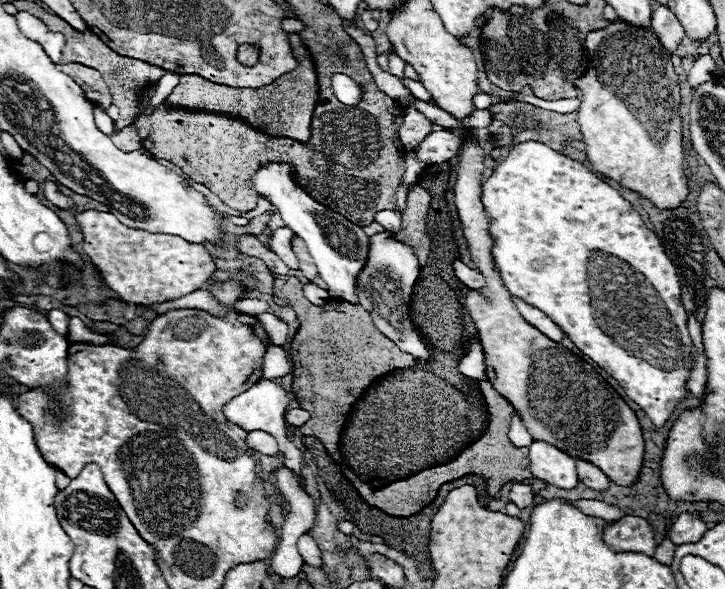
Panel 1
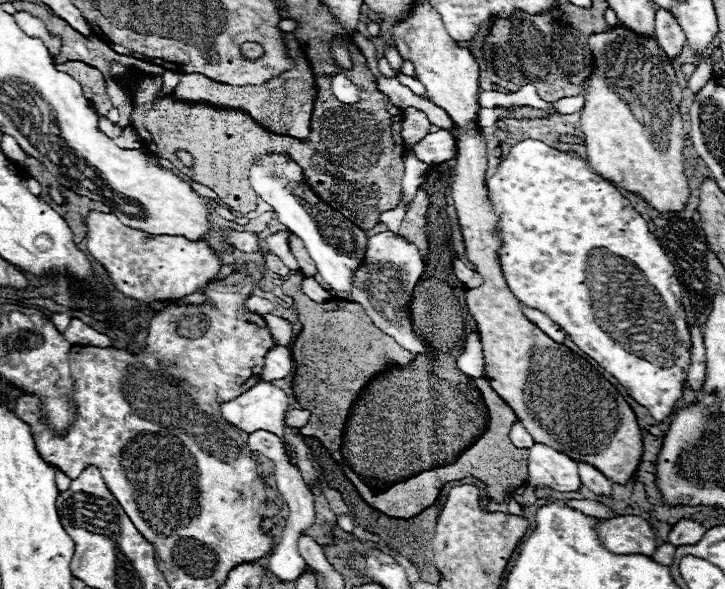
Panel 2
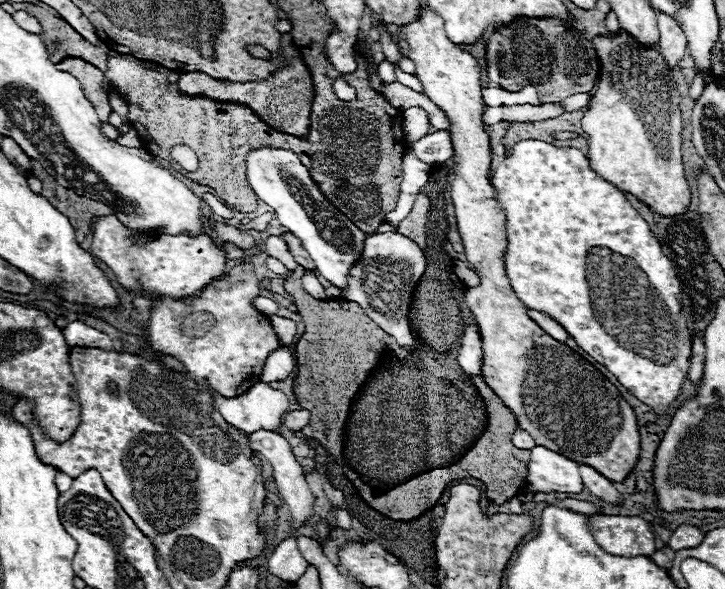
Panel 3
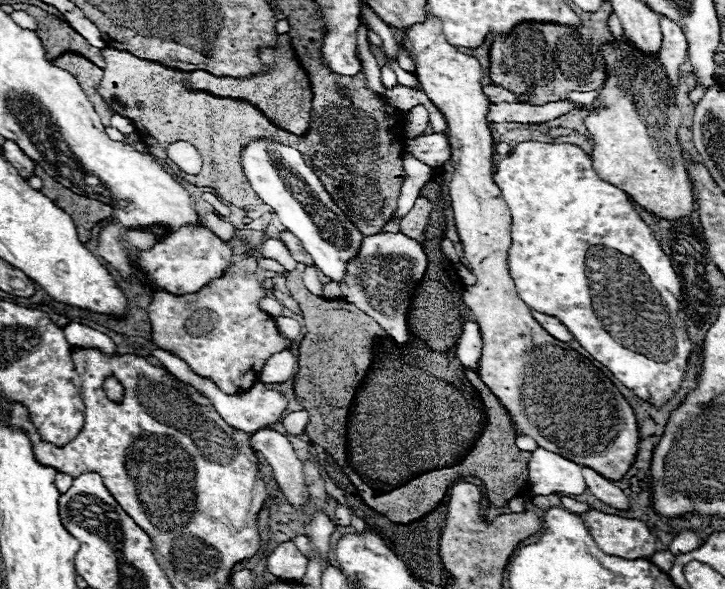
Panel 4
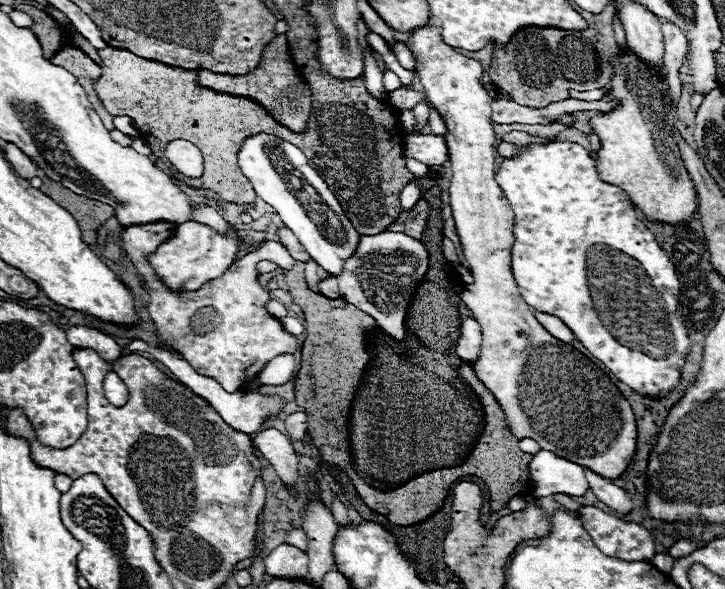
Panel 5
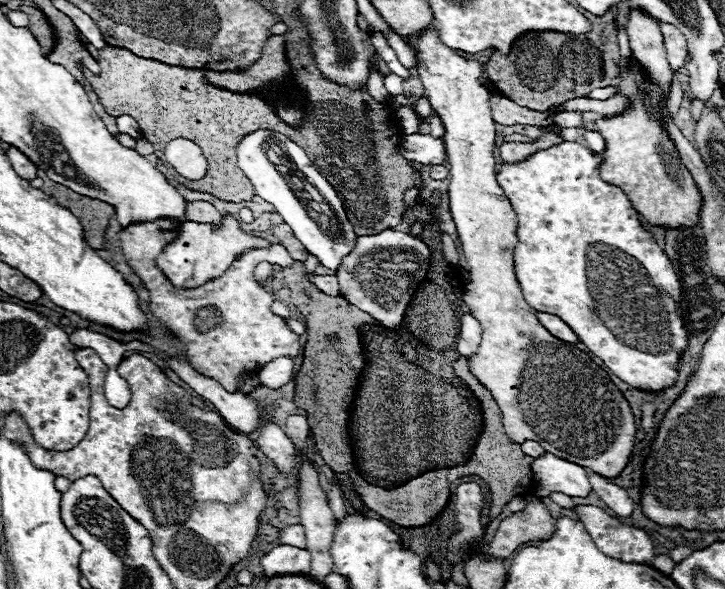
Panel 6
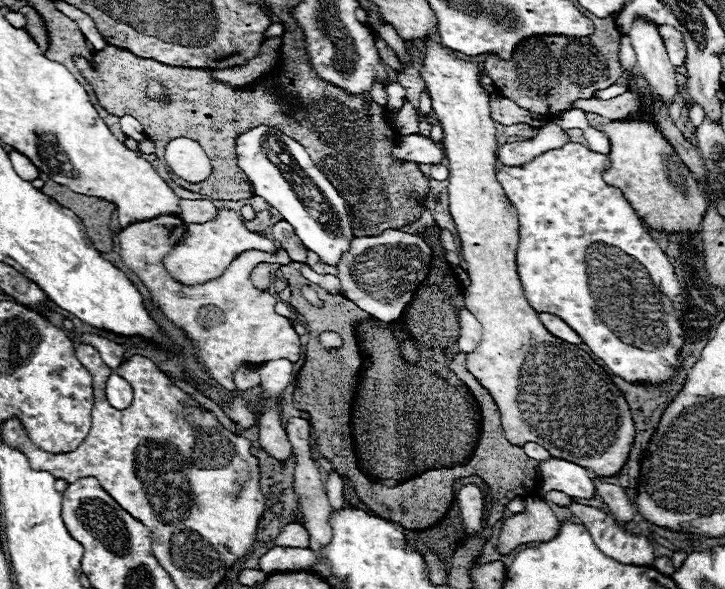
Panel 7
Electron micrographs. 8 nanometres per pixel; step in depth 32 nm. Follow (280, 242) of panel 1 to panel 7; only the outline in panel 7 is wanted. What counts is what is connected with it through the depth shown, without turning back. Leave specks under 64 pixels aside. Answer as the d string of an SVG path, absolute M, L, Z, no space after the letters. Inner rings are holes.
M164 214L152 220L134 222L120 232L120 256L122 262L144 282L150 290L154 304L162 310L162 314L176 324L178 328L186 330L188 340L196 344L196 358L198 362L228 390L234 390L234 370L242 362L250 364L264 364L268 360L286 358L296 364L302 358L304 346L300 336L294 332L292 322L274 312L276 298L272 294L260 292L250 282L250 270L260 262L288 265L290 260L286 251L277 248L276 253L266 254L260 250L246 250L240 252L222 276L208 280L204 284L186 286L176 282L170 272L164 268L164 256L184 238L186 224L182 218Z

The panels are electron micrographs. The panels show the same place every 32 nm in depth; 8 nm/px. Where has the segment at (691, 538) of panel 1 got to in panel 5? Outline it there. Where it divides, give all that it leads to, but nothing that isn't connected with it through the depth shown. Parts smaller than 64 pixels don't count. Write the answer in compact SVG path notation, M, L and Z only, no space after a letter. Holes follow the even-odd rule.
M680 540L680 542L676 542L672 548L670 548L670 556L674 558L674 560L678 560L678 558L682 558L682 556L688 556L690 552L694 552L696 550L696 542L692 542L692 540Z

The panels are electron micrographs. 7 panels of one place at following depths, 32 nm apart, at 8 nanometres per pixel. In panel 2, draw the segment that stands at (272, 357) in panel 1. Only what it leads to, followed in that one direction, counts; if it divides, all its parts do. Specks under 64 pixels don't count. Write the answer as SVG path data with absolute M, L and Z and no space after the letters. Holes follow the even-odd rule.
M276 346L268 352L268 356L264 358L264 370L262 370L262 380L272 382L272 380L280 380L286 378L288 374L294 372L294 360L290 354L290 348L286 346Z

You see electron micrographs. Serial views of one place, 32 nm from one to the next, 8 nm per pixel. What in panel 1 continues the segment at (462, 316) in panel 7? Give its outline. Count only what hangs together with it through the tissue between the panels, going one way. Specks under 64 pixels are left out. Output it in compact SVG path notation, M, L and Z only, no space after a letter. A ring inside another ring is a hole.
M476 338L470 340L468 352L460 358L458 362L458 370L474 380L486 380L486 364L484 364L484 354L482 354L482 346Z

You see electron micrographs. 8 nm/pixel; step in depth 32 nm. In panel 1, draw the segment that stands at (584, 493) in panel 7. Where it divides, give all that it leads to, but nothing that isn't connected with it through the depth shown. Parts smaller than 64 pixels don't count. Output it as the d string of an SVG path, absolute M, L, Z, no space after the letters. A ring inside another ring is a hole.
M534 440L528 450L530 450L530 472L534 480L542 480L544 484L552 484L564 490L578 486L574 458L538 440Z

